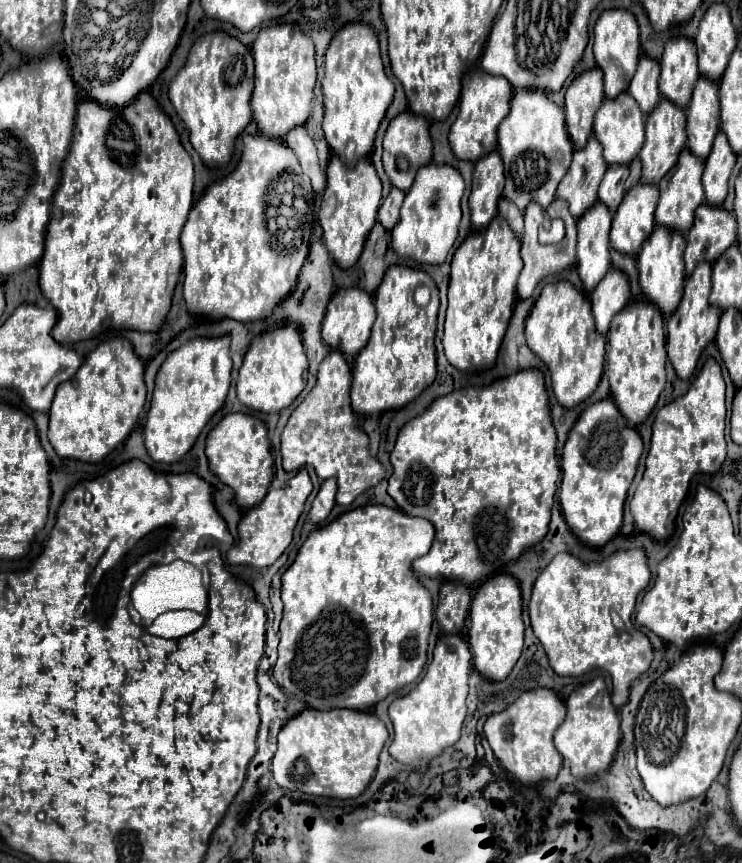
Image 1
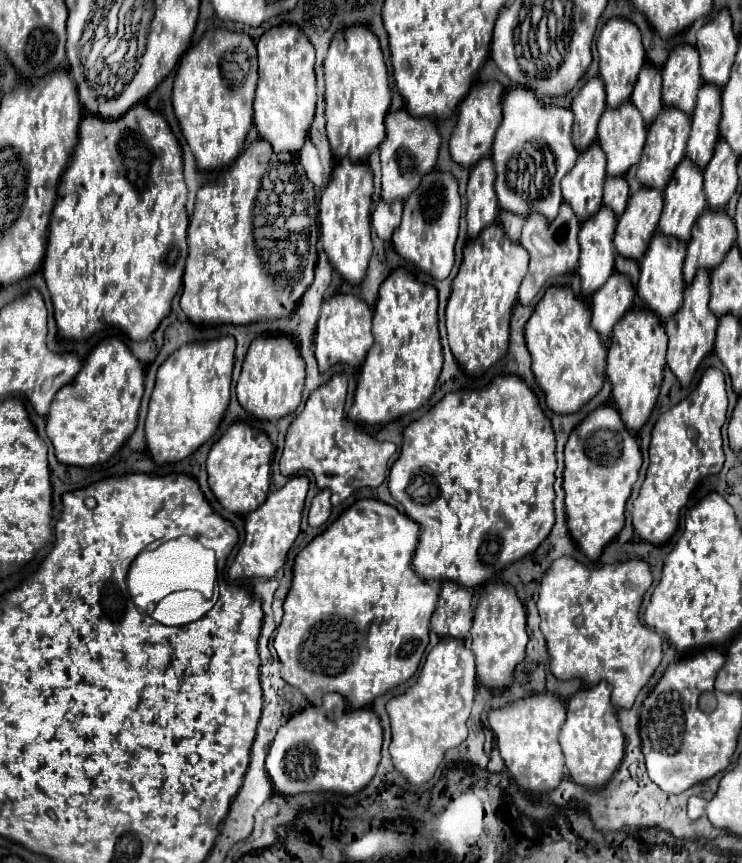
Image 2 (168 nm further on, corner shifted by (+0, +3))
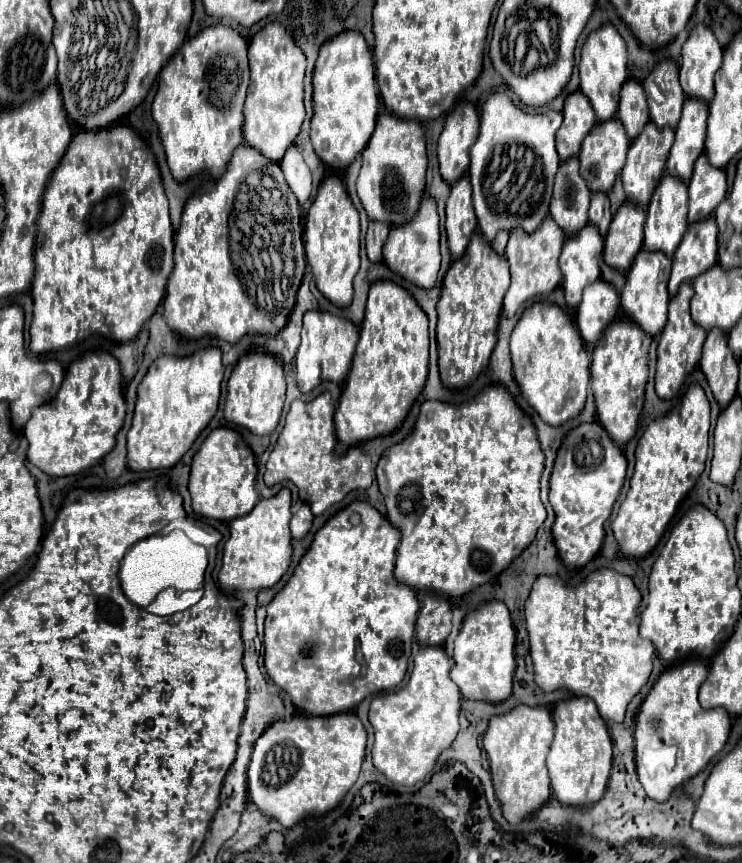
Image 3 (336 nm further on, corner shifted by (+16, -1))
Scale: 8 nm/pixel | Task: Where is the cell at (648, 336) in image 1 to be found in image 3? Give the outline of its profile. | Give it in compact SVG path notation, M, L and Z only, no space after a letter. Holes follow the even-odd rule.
M614 321L606 327L598 347L594 349L590 365L591 385L596 399L596 413L600 425L608 431L616 445L624 447L638 427L638 417L644 405L644 387L648 381L648 347L650 335L646 335L638 323Z

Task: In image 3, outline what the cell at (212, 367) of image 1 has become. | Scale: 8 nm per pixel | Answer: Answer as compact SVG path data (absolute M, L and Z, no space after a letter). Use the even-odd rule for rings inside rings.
M218 347L200 349L188 357L164 355L156 359L138 387L136 411L128 431L128 469L148 471L174 467L212 421L224 375Z

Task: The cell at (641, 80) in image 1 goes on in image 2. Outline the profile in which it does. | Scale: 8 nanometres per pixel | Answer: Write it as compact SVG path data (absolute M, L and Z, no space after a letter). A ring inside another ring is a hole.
M646 63L642 67L630 101L642 113L646 125L656 119L656 115L662 111L662 79L658 67L654 67L652 63Z

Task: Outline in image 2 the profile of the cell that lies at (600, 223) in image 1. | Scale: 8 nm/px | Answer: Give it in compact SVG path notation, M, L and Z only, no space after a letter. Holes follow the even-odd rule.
M602 207L596 215L592 215L592 219L586 219L580 227L578 273L582 279L582 295L592 295L608 281L608 275L614 273L614 227L616 215L612 215L608 207Z

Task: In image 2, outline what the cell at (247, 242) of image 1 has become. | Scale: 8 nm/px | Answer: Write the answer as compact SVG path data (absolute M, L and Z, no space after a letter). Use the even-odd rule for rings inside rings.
M258 139L234 161L222 183L206 183L198 189L180 299L192 323L250 325L286 317L312 283L318 243L316 191L292 153L290 167L276 167L284 161L288 161L286 153L276 153L268 141ZM264 191L270 197L260 199ZM272 203L272 215L260 213L266 207L272 211Z

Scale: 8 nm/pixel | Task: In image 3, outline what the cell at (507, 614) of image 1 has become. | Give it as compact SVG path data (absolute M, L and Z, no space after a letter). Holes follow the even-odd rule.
M490 601L468 613L454 641L452 681L460 687L464 699L500 703L512 695L512 679L516 669L514 659L514 627L508 607L502 601Z

